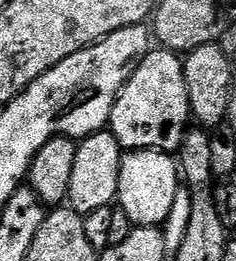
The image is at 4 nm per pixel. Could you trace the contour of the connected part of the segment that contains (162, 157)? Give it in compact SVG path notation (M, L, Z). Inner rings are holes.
M131 149L122 158L117 208L131 222L131 226L165 225L180 187L179 162L161 149Z

